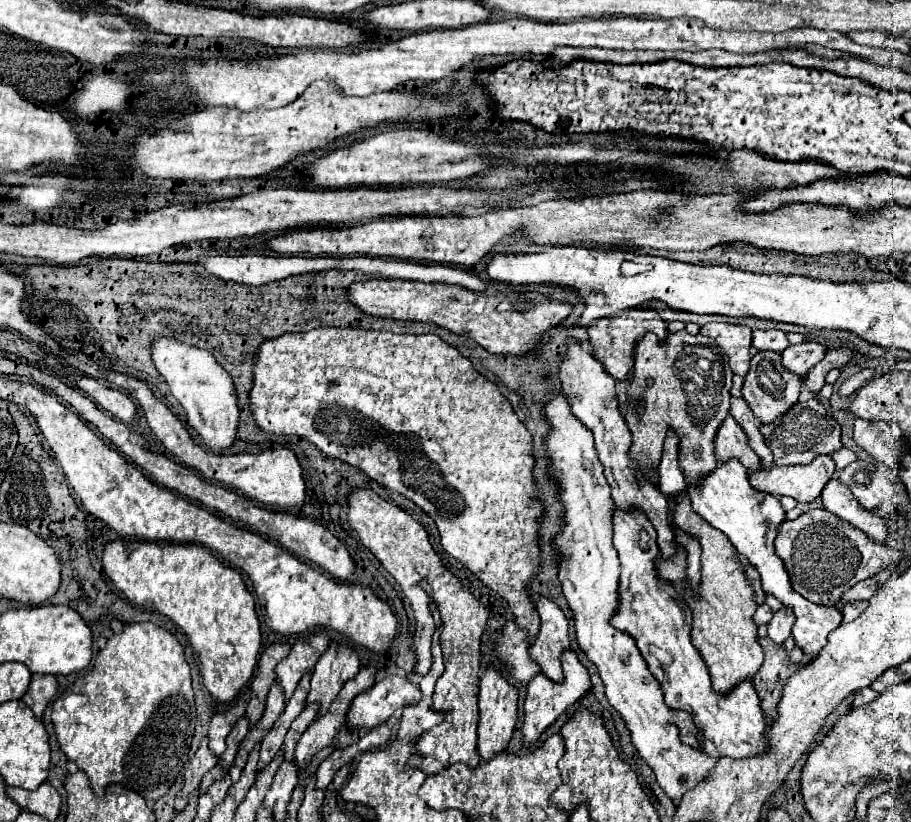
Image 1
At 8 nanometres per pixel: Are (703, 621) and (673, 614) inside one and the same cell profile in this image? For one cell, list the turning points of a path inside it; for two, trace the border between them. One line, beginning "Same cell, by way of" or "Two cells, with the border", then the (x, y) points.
Two cells, with the border (659, 578), (663, 582), (668, 582), (676, 590), (682, 605), (687, 606), (691, 610), (693, 617), (691, 640), (704, 661)

